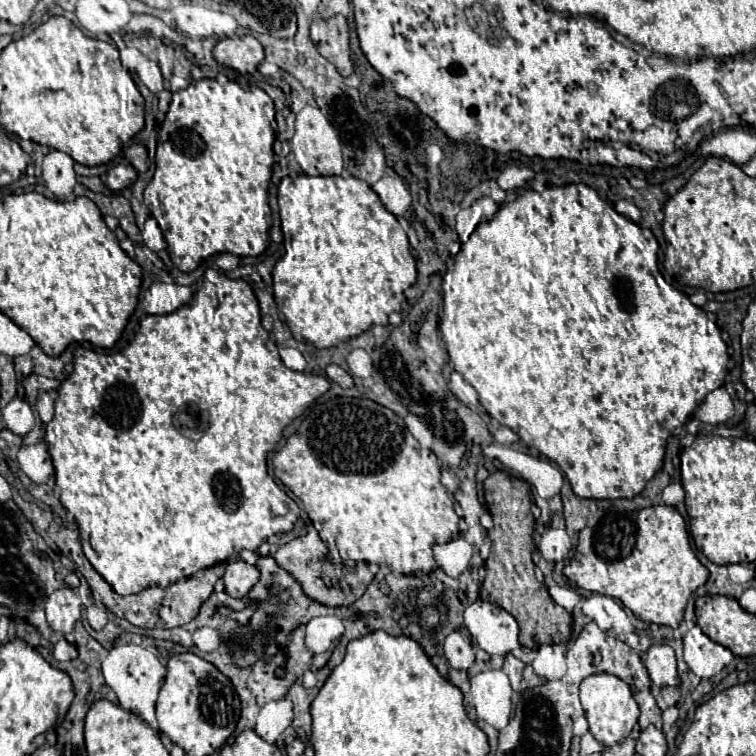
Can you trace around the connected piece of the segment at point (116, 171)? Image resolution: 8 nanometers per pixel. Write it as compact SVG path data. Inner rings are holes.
M115 165L109 169L107 177L105 177L105 185L111 189L111 191L121 191L121 189L127 189L135 183L137 179L137 171L135 167L131 165Z

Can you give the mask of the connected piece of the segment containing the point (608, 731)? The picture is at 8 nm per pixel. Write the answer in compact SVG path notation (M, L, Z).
M609 673L589 675L579 685L579 697L581 697L581 705L585 709L585 717L589 721L589 731L599 743L603 743L605 747L611 747L611 745L623 741L625 737L629 737L633 725L639 719L639 707L625 681L621 681L619 677L609 675Z

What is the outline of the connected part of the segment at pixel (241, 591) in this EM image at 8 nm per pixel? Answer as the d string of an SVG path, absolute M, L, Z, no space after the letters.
M233 561L225 567L225 573L223 573L221 581L225 585L227 595L241 599L259 581L259 569L255 565L245 563L245 561Z

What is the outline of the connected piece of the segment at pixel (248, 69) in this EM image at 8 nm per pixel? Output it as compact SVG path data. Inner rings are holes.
M225 37L213 47L213 57L217 63L231 67L243 75L253 75L257 65L265 59L261 43L251 37Z

